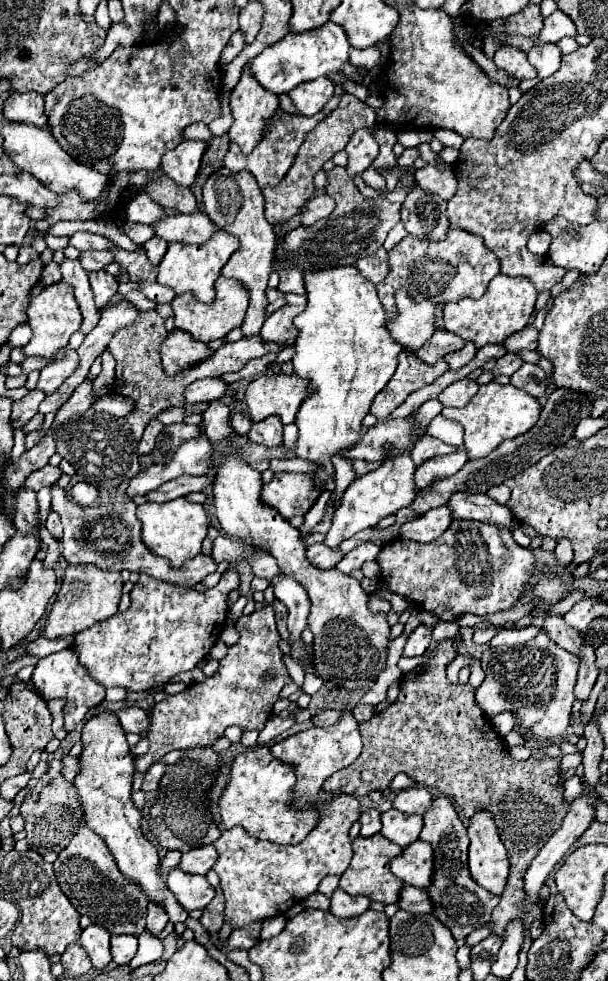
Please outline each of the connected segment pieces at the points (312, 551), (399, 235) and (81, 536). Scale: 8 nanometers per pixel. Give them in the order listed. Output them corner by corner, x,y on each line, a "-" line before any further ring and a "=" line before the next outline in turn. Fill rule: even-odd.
312,544
306,548
306,556
312,566
316,568
334,568
342,560
342,554
334,548
328,548
326,544
=
400,222
390,234
388,234
388,238
386,238
386,242
384,242
384,250
386,252
390,252
402,238
406,238
408,236
408,232
406,232
406,228
404,228
404,224
=
52,486
52,510
56,510
62,518
64,536
62,536
62,556
68,560
68,564
96,564
102,570
130,570
138,574
148,574
152,578
182,586
182,588
194,588
200,580
204,580
208,574
218,570
218,564
208,554
198,554
196,558
188,560
182,568
172,570
168,560
154,556
140,538
140,522
136,518
136,502
116,502
116,504
104,504
104,506
78,506
74,504
66,490

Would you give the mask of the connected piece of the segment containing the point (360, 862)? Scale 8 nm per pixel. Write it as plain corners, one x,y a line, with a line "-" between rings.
374,834
370,838
356,836
352,840
352,850
354,850
354,858
352,858
350,866
346,868
346,872
340,876
340,888
344,892
348,892
350,896
364,894
364,896
370,896
370,900
374,900
374,902
394,904
398,900
402,882
396,876
392,876
388,862
390,862
390,858
402,854
402,848
392,844
390,840
386,840
382,834

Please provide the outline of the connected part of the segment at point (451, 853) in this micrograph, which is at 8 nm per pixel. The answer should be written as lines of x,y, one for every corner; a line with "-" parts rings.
436,796
436,802
430,812
424,814
424,828
420,832
420,840
430,842
434,850
434,874
428,888
424,888
432,900
434,916
452,932
458,944
464,944
464,938
472,934
476,928
484,926
494,906
498,904
498,896
492,896
486,888
480,888
470,872
468,872
468,836
466,826
458,818
452,802
446,796

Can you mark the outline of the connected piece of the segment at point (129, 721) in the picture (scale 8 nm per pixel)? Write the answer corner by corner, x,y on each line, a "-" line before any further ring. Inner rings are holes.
124,708
118,714
118,720
124,728
124,732
134,732
134,734
148,734
148,728
152,726
150,722
150,716
142,710
142,708

